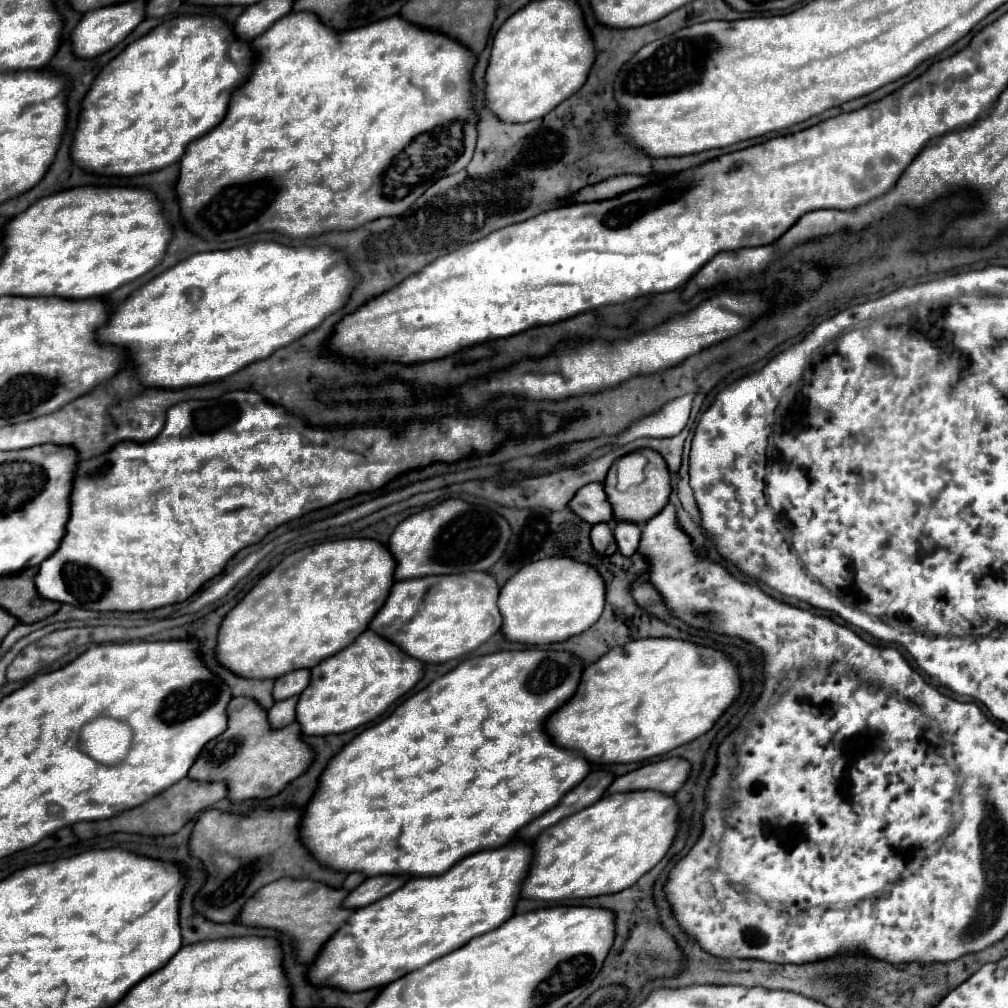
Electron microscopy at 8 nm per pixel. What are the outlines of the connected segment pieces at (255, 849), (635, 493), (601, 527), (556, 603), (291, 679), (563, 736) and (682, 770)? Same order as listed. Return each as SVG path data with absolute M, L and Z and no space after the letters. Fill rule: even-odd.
M214 809L200 815L194 823L188 851L202 861L208 879L196 895L194 911L214 923L230 923L248 897L260 887L284 877L320 881L332 889L342 887L346 873L322 869L308 849L300 845L296 837L300 817L302 811L298 809L256 809L248 815L230 815Z
M644 449L644 457L648 459L648 465L644 469L644 481L638 485L638 487L632 487L628 489L626 493L620 493L616 489L616 481L608 479L604 481L604 491L608 495L608 503L612 505L612 515L614 515L614 521L628 521L628 523L646 523L648 519L652 519L654 515L658 515L664 505L668 503L668 497L672 493L672 487L670 487L670 471L666 467L666 461L662 459L660 453L652 451L652 449Z
M598 523L590 531L590 543L598 555L614 555L616 553L616 541L612 535L612 527L608 523Z
M542 559L536 563L528 563L522 567L506 585L500 589L498 609L502 613L502 635L508 641L524 643L524 645L546 645L566 641L596 623L604 609L604 583L600 583L600 575L592 571L588 563L576 563L576 559Z
M300 669L300 671L292 671L280 679L276 679L274 689L272 689L272 697L274 701L284 701L288 697L300 695L310 683L310 671L308 669Z
M638 639L638 641L630 641L624 647L614 647L610 649L606 655L602 655L598 661L590 663L584 673L582 679L578 683L576 693L564 703L564 707L556 709L544 723L546 733L550 735L552 743L570 751L576 751L580 755L584 755L584 759L590 765L616 765L616 763L636 763L636 761L646 761L650 757L658 757L664 755L668 751L672 751L674 747L680 747L684 743L690 743L692 739L704 735L706 731L712 729L712 725L718 721L718 717L728 709L728 705L738 697L740 693L740 677L738 677L738 669L736 665L720 651L710 649L710 647L702 647L702 645L694 645L688 641L678 641L678 639Z
M678 757L656 761L636 771L630 771L622 777L616 777L604 795L626 793L626 791L658 791L670 795L684 785L688 771L690 763Z

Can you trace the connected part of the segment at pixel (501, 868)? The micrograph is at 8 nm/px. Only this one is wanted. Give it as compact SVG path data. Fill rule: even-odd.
M514 841L500 849L488 849L468 855L440 877L408 879L398 891L352 913L344 927L340 927L320 949L316 961L308 969L308 981L318 987L334 987L348 993L380 989L400 979L402 975L416 971L450 951L460 949L472 937L500 927L508 917L514 915L514 907L518 903L516 891L520 889L520 879L524 879L528 871L530 853L530 845L524 847L524 841Z

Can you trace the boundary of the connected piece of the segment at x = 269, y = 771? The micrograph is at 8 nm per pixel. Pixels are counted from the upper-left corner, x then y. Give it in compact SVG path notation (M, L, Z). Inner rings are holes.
M236 697L228 703L228 729L208 741L188 777L194 781L222 781L228 787L228 799L234 803L246 799L268 799L278 795L292 779L302 775L312 763L312 749L300 739L298 723L284 729L270 729L266 711L250 697Z

